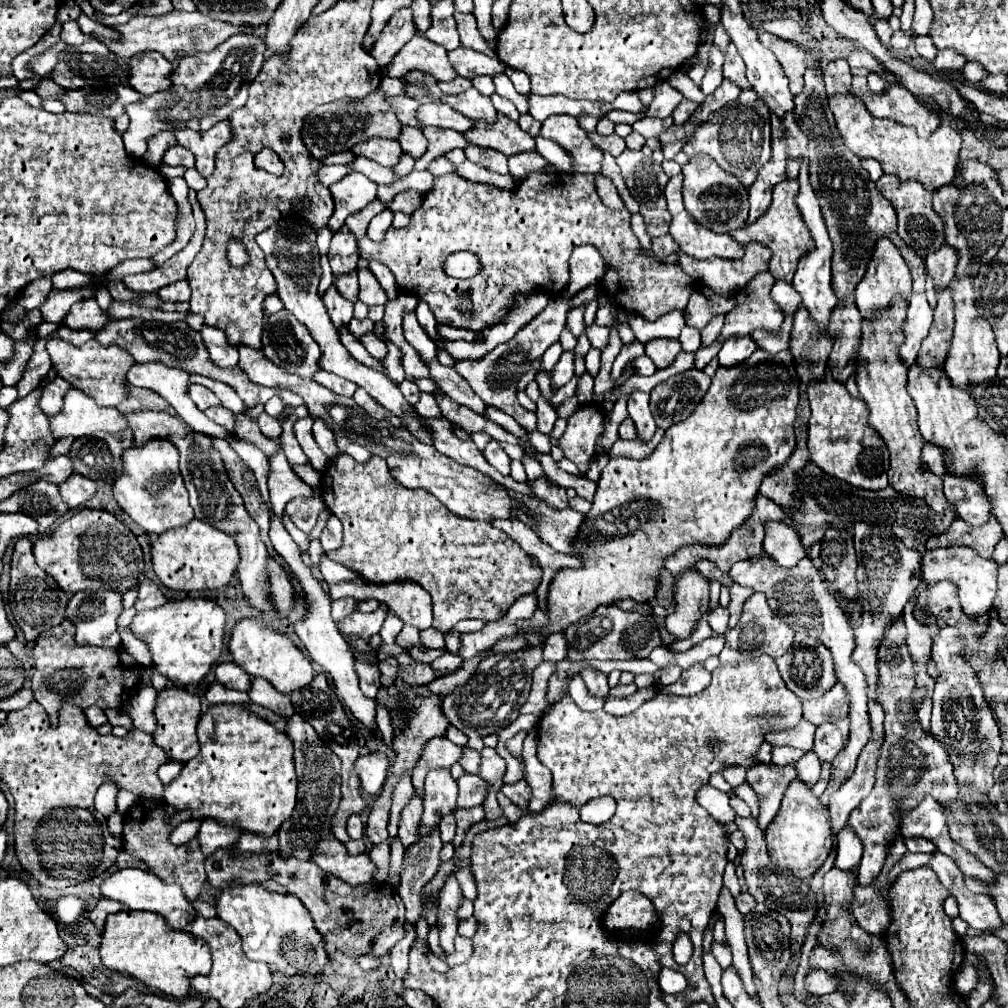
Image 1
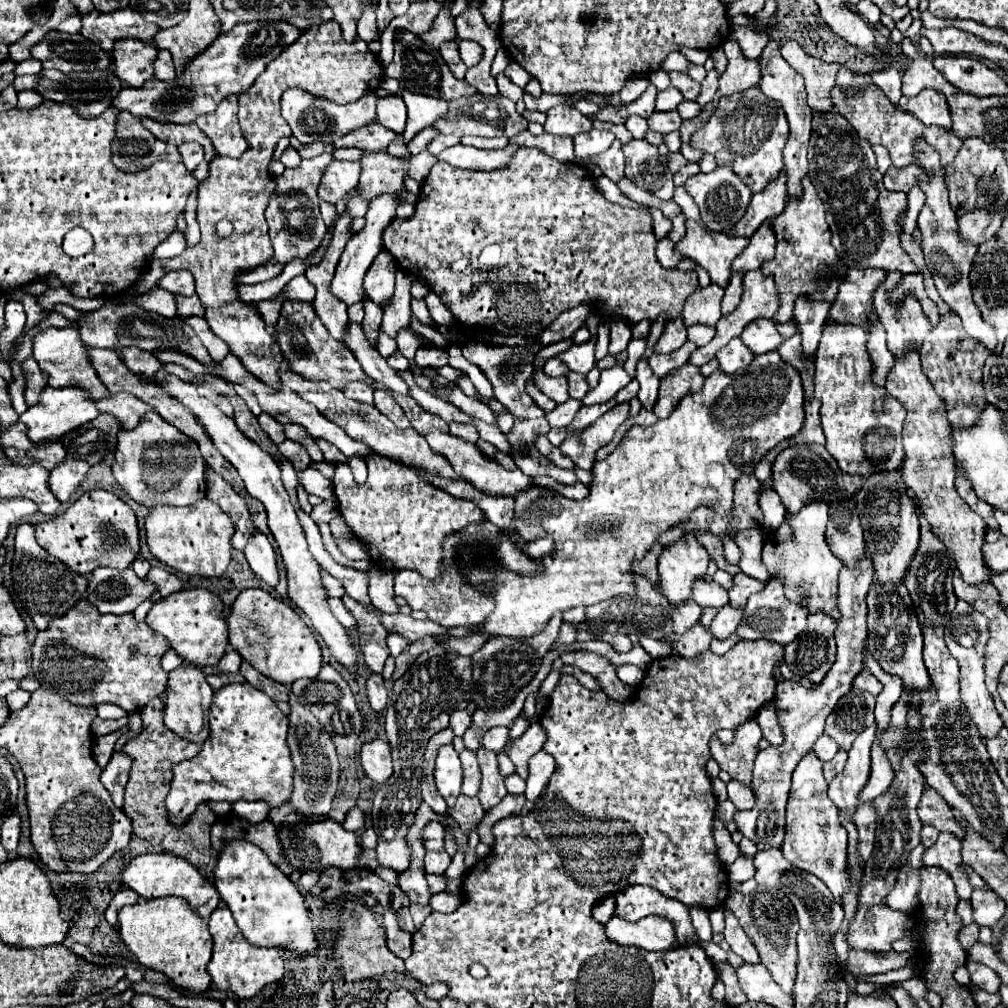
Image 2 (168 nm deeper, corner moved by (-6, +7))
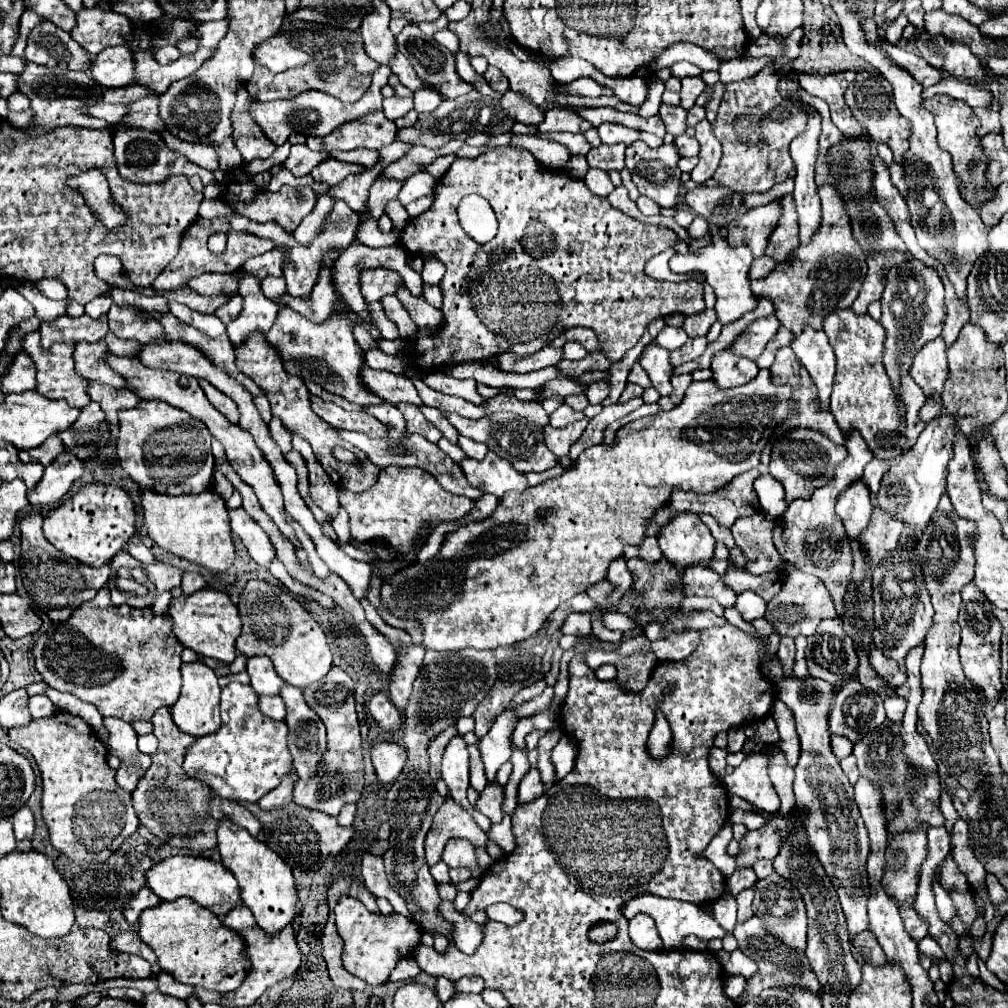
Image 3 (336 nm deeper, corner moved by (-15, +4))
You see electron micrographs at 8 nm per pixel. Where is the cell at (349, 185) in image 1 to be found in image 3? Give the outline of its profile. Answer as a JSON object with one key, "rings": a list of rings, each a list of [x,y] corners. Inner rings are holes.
{"rings":[[[330,158],[322,164],[318,164],[310,176],[316,180],[316,182],[326,182],[328,186],[336,186],[338,182],[342,182],[346,176],[350,174],[360,174],[364,172],[364,166],[360,164],[348,164],[348,162],[342,162],[342,160],[336,160],[336,158]]]}

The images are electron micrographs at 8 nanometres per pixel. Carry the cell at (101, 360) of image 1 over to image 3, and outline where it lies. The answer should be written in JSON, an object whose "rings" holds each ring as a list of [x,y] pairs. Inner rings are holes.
{"rings":[[[32,332],[24,338],[24,352],[28,352],[32,356],[32,360],[36,362],[38,368],[38,386],[36,392],[40,392],[42,396],[48,398],[56,398],[56,400],[66,400],[68,404],[76,406],[76,408],[84,408],[88,406],[92,400],[86,392],[88,388],[88,380],[82,378],[76,368],[74,368],[74,360],[72,360],[72,352],[74,352],[74,342],[62,342],[62,344],[52,344],[50,348],[42,348],[40,344],[40,332]]]}

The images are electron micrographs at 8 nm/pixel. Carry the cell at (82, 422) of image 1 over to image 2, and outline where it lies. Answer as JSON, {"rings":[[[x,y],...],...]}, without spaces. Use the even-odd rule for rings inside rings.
{"rings":[[[45,387],[39,395],[39,401],[29,407],[23,415],[19,415],[19,421],[27,427],[27,437],[31,443],[39,443],[45,439],[59,439],[71,429],[77,429],[79,425],[95,419],[99,415],[99,409],[95,407],[95,401],[87,397],[85,391],[81,389],[53,389]]]}

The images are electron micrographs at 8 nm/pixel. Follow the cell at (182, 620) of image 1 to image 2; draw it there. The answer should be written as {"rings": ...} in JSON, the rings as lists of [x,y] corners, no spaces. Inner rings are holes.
{"rings":[[[181,589],[159,599],[147,613],[145,621],[153,631],[169,639],[171,649],[177,651],[183,663],[205,667],[217,665],[219,657],[223,657],[227,649],[227,621],[223,611],[225,607],[215,593],[207,589]]]}

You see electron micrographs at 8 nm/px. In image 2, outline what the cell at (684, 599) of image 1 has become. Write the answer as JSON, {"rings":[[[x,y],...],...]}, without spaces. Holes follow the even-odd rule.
{"rings":[[[683,537],[675,545],[667,545],[659,555],[659,587],[665,597],[677,605],[691,597],[691,585],[697,577],[705,577],[709,555],[695,537]]]}

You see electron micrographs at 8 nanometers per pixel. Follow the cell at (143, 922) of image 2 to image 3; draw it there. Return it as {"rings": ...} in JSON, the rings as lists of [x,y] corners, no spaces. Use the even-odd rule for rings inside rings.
{"rings":[[[178,898],[174,902],[160,902],[158,906],[146,908],[138,922],[140,938],[154,950],[160,968],[172,974],[174,980],[190,986],[202,984],[206,990],[216,990],[220,994],[242,984],[246,970],[250,968],[244,954],[244,942],[208,908],[202,908],[188,898]]]}

